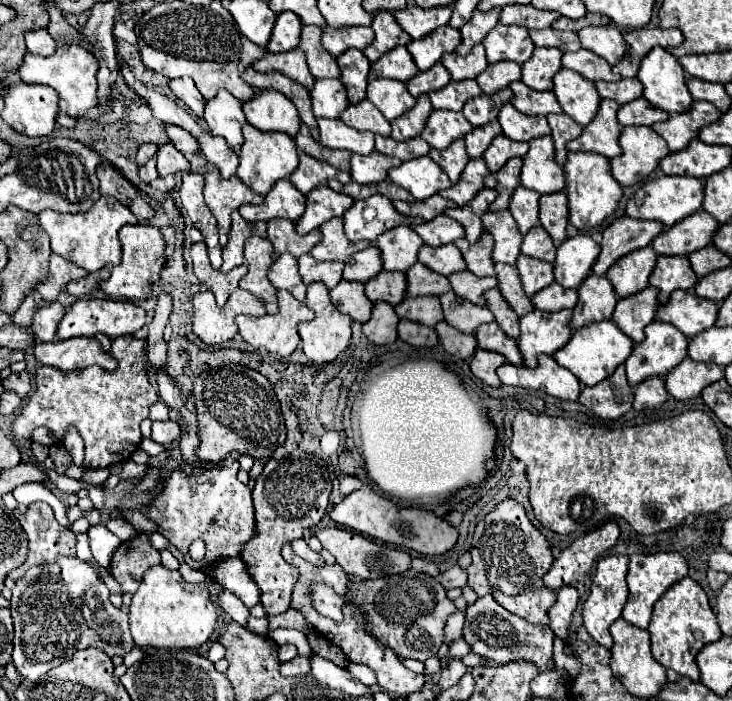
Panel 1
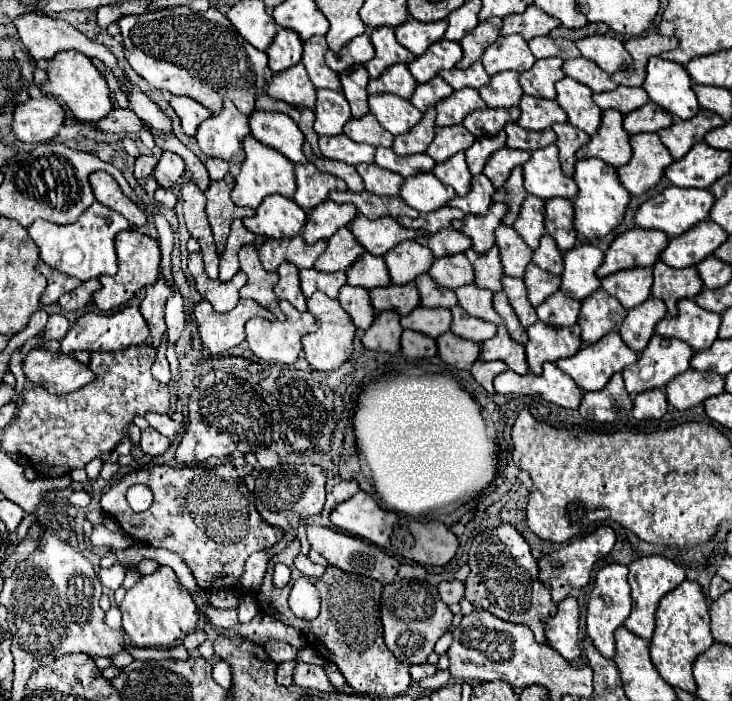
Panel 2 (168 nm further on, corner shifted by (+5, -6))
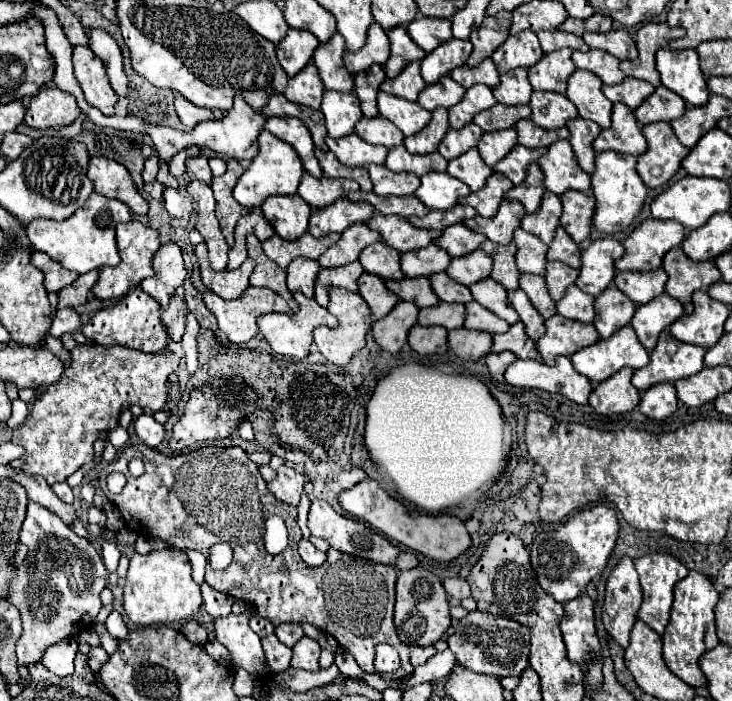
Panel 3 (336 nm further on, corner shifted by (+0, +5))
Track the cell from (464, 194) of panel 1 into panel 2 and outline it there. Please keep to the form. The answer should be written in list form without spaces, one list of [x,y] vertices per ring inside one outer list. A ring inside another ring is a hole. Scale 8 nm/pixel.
[[[476,175],[472,179],[470,193],[466,197],[452,199],[448,205],[458,207],[458,209],[462,209],[464,213],[470,213],[470,215],[484,215],[484,213],[488,213],[488,207],[492,205],[494,193],[496,193],[496,189],[490,183],[490,179],[486,175]]]

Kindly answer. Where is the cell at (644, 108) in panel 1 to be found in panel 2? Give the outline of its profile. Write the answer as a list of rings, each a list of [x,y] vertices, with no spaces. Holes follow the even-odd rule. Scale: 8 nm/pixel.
[[[652,101],[642,105],[640,109],[628,113],[624,117],[624,129],[632,133],[648,133],[648,131],[660,131],[674,123],[674,117],[664,111],[662,107],[656,107]]]

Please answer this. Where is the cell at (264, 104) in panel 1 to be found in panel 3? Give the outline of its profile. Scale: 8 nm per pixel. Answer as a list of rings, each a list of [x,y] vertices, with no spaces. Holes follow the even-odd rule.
[[[271,116],[265,122],[265,130],[269,130],[273,136],[281,138],[283,142],[291,144],[295,148],[295,152],[299,154],[305,170],[311,176],[321,178],[323,170],[321,170],[317,158],[313,156],[313,140],[311,140],[305,124],[301,124],[301,120],[297,120],[293,116]]]

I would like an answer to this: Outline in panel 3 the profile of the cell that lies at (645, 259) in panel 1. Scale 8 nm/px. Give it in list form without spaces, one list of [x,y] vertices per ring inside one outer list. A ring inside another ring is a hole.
[[[649,270],[649,272],[617,272],[615,286],[629,296],[637,306],[647,304],[655,296],[665,292],[665,270]]]

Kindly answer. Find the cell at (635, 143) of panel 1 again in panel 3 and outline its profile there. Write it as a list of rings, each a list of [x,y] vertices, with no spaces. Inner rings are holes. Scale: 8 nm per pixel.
[[[669,122],[645,124],[641,132],[647,138],[647,152],[637,158],[637,172],[649,188],[657,188],[679,170],[689,148],[677,140]]]

